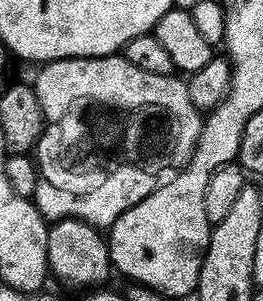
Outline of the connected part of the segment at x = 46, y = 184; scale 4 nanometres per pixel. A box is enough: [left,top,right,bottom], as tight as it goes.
[34,53,204,229]

